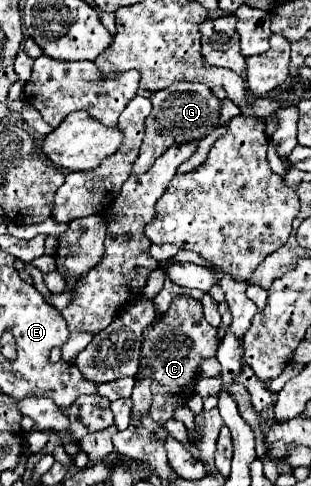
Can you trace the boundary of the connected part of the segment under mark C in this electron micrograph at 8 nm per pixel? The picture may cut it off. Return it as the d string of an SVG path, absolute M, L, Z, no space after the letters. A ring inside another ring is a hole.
M175 297L169 311L157 319L149 329L143 333L143 349L141 349L141 369L149 367L153 371L153 403L149 409L149 415L163 425L169 421L175 413L175 409L193 395L195 391L195 373L203 359L215 357L217 353L217 329L211 327L203 317L203 305L201 301L193 297Z

